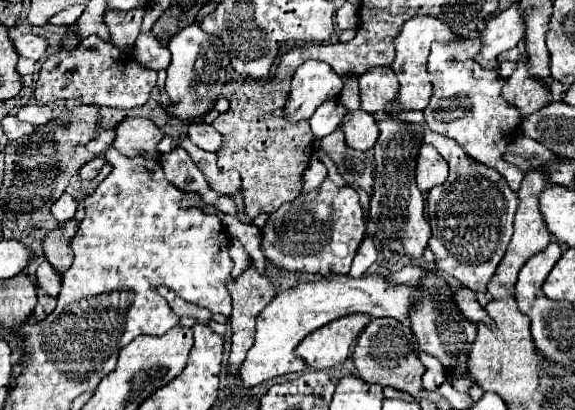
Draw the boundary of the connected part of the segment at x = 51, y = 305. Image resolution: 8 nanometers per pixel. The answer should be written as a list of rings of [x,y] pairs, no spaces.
[[[37,289],[37,293],[39,293],[39,303],[37,303],[37,307],[35,307],[35,317],[37,317],[37,321],[43,321],[51,311],[55,311],[57,301],[51,299],[51,295],[43,293],[41,289]]]

